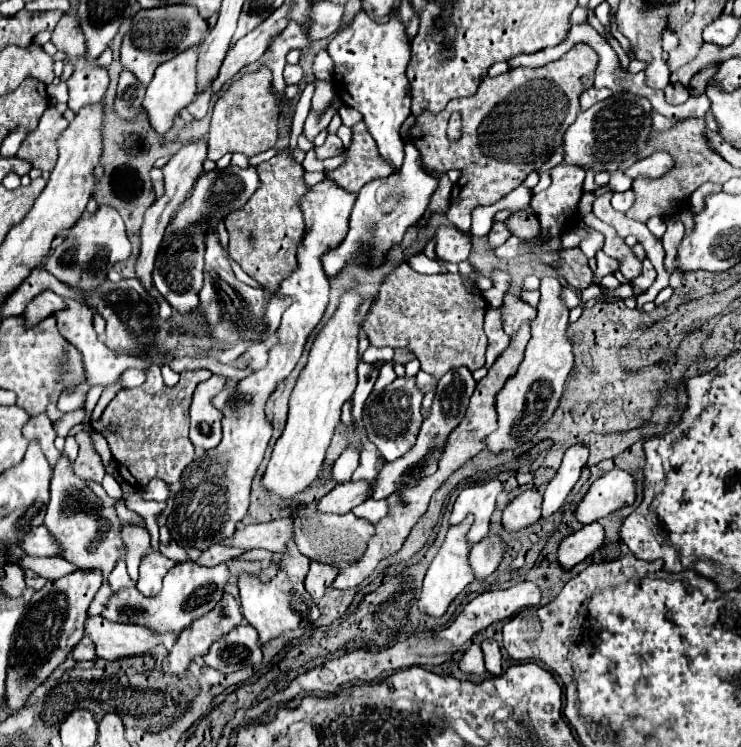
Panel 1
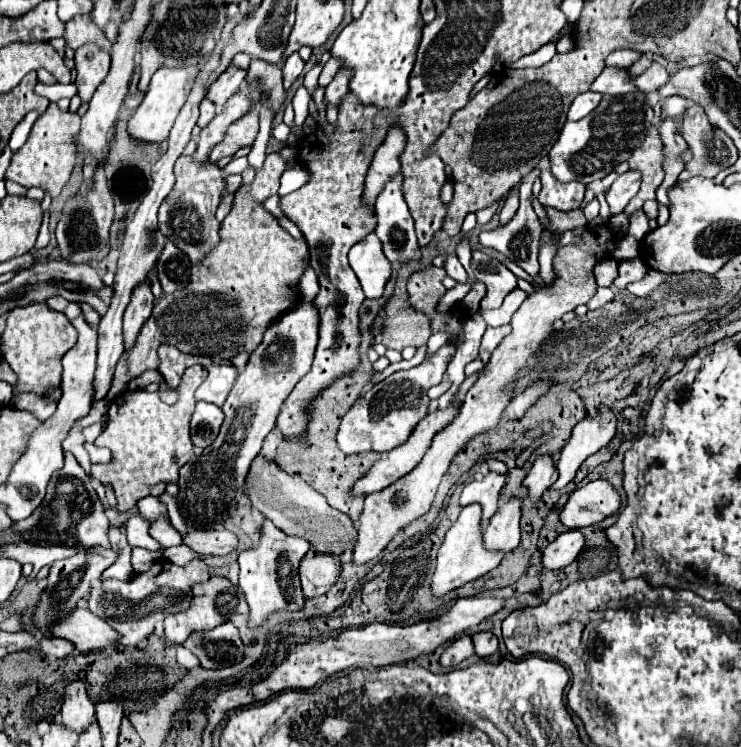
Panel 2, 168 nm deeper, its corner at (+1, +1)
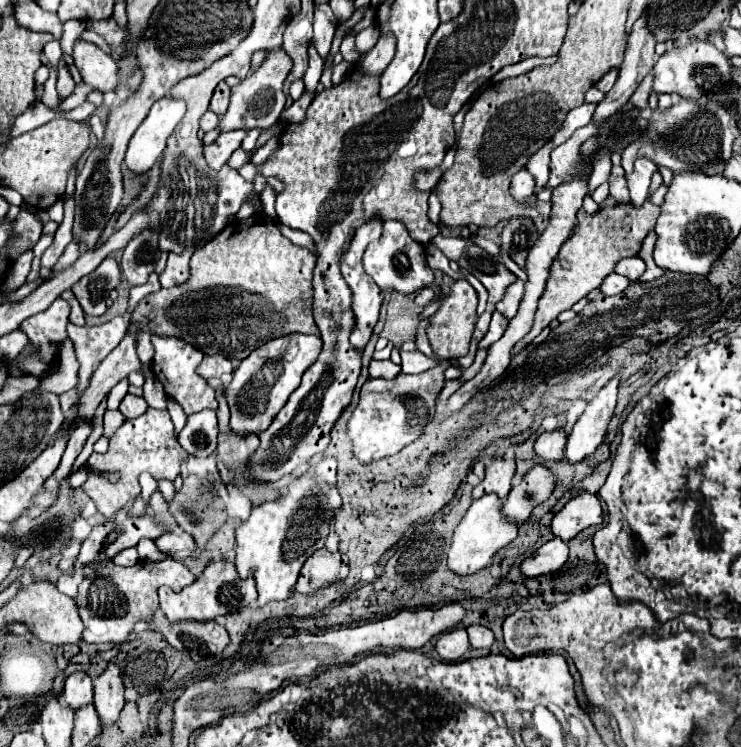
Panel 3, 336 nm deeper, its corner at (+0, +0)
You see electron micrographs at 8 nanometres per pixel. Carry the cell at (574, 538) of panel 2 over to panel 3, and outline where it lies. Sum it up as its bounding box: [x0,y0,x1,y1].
[520,537,568,577]

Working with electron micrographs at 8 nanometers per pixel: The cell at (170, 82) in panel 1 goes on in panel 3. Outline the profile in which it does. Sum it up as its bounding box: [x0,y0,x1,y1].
[124,99,184,173]

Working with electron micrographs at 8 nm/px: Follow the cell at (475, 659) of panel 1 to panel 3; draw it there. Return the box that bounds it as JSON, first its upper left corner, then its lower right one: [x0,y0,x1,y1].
[436,629,470,661]

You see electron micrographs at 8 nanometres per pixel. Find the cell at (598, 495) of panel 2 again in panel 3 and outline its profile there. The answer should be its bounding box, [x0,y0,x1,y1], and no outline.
[552,493,602,541]

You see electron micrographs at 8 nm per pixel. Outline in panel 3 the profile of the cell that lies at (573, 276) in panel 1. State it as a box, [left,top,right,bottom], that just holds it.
[512,201,658,353]

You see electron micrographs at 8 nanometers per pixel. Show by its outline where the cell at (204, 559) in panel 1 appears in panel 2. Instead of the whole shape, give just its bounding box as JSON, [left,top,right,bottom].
[163,544,205,566]

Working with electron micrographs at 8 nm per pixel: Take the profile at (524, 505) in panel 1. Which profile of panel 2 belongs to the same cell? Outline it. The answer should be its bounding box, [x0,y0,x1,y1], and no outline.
[523,456,557,504]

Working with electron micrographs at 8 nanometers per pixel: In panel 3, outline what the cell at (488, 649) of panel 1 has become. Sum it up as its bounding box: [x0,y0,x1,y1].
[468,625,494,647]

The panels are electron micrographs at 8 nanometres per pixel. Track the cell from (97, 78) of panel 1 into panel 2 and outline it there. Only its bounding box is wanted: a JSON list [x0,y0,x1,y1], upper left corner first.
[75,44,109,102]

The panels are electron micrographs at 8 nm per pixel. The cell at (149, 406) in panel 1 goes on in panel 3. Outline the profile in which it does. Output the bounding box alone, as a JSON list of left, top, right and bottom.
[82,409,188,517]

